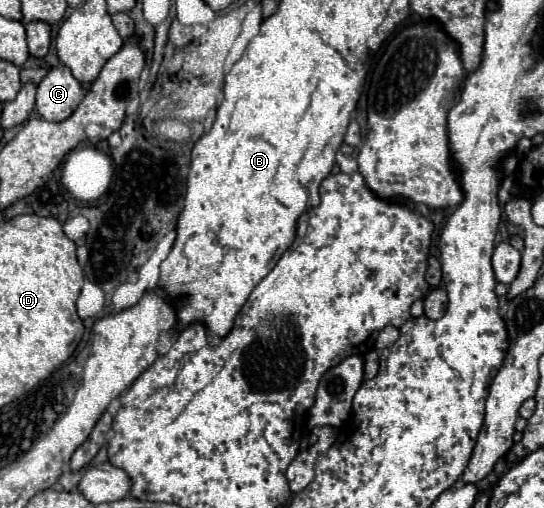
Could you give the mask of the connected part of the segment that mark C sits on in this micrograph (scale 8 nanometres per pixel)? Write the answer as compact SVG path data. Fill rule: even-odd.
M66 65L54 67L40 83L36 93L36 111L46 121L64 121L84 99L82 85L72 77Z

